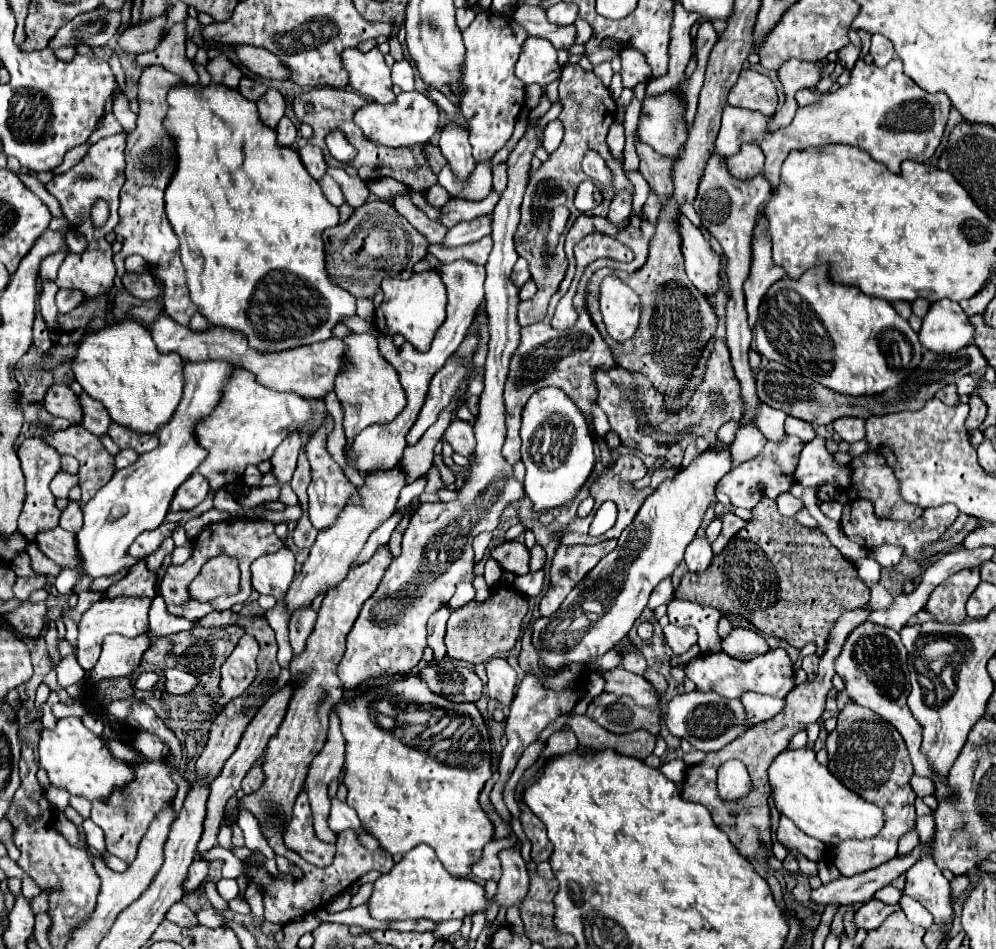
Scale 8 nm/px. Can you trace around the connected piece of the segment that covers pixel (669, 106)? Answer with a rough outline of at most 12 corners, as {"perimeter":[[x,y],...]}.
{"perimeter":[[674,92],[646,98],[640,140],[676,158],[688,134]]}

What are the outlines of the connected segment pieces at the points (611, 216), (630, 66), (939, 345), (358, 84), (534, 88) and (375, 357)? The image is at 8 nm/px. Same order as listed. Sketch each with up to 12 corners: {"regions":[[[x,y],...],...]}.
{"regions":[[[614,194],[608,220],[618,224],[632,214],[632,194]],[[624,48],[622,80],[646,82],[652,78],[650,66],[642,52],[636,48]],[[934,302],[922,320],[920,344],[956,352],[974,342],[960,304]],[[378,46],[342,52],[352,90],[392,104],[390,68]],[[538,84],[526,88],[526,106],[538,106],[542,88]],[[378,332],[344,338],[334,392],[352,440],[406,406]]]}

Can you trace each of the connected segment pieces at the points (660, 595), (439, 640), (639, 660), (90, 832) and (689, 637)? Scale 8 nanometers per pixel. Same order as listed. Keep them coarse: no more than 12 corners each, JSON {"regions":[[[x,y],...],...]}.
{"regions":[[[664,578],[652,592],[648,608],[656,610],[674,598],[672,578]],[[448,606],[428,620],[428,646],[434,662],[446,656]],[[624,648],[622,666],[644,674],[648,668],[642,652]],[[90,818],[82,828],[86,844],[98,852],[106,852],[104,832]],[[674,624],[662,628],[666,644],[676,656],[698,640],[692,626]]]}

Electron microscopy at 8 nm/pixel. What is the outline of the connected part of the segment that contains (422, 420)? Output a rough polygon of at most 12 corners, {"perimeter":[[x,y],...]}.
{"perimeter":[[450,358],[434,374],[426,402],[406,436],[415,445],[450,404],[464,368]]}

